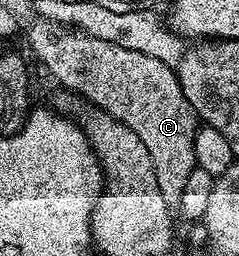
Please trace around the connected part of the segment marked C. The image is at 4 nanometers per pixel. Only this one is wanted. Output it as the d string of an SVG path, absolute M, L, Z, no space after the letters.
M39 17L36 20L27 31L27 43L31 46L32 53L43 62L44 69L60 83L58 86L62 90L72 91L94 110L103 111L109 117L124 123L129 129L133 129L133 133L137 133L137 137L141 137L141 145L149 149L149 157L153 160L157 186L167 198L168 204L178 204L185 189L185 181L189 181L189 173L193 173L196 168L194 147L197 116L181 89L178 74L173 70L172 64L162 63L157 57L149 57L121 45L113 45L113 41L101 41L101 37L85 35L77 29L49 19Z

